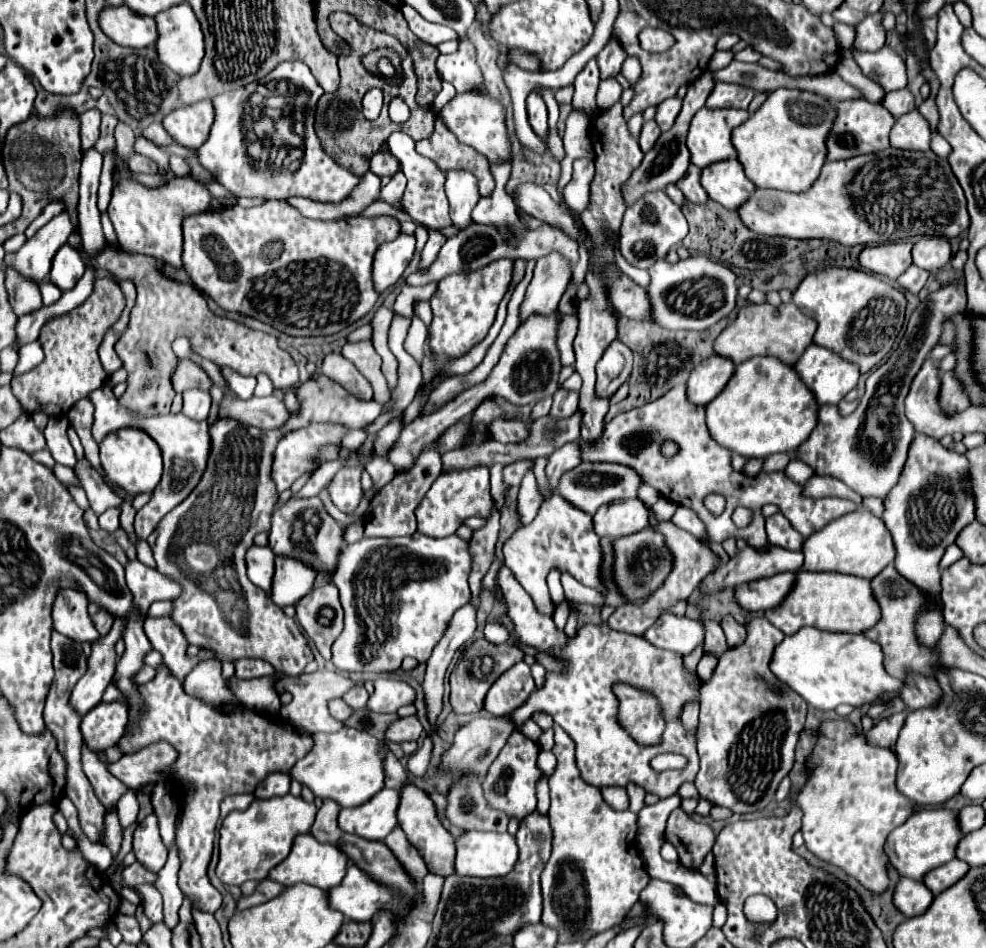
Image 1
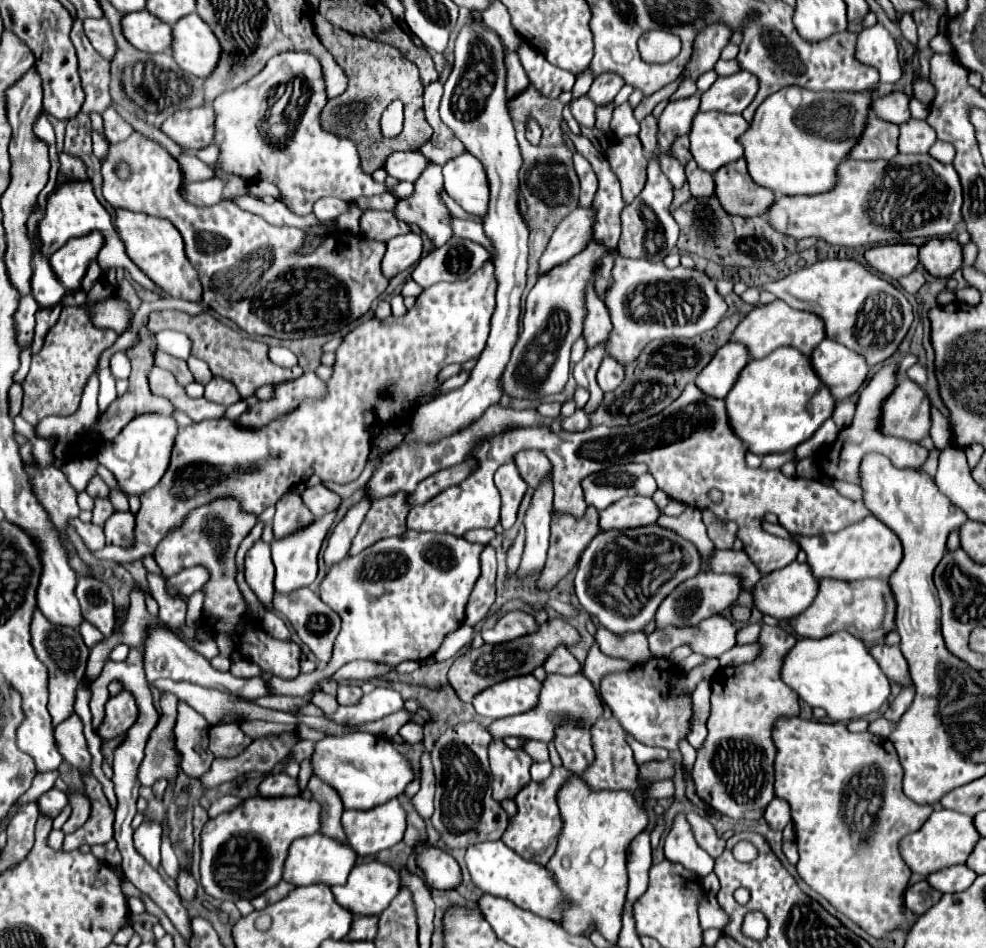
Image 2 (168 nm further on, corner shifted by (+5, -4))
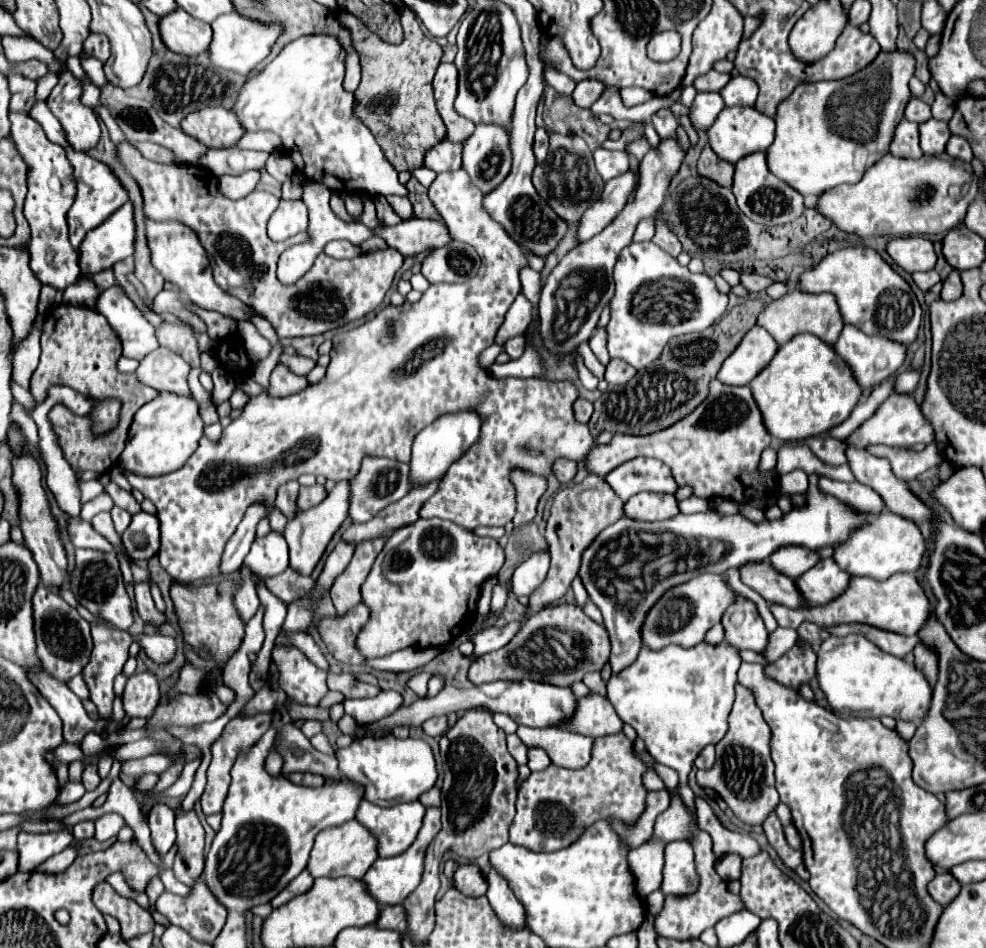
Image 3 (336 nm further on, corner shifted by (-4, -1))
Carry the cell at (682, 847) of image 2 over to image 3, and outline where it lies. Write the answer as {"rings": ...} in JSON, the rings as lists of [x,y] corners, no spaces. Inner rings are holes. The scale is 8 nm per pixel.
{"rings":[[[726,642],[718,646],[698,644],[692,648],[664,646],[662,650],[644,646],[630,666],[612,674],[606,682],[608,700],[620,720],[636,730],[656,762],[678,770],[680,798],[692,818],[696,814],[696,796],[688,788],[686,778],[702,746],[716,744],[728,730],[726,718],[734,702],[738,666],[738,650]]]}

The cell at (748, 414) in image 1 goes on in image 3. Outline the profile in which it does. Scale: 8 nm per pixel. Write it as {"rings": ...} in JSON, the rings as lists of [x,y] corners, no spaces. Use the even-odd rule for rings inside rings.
{"rings":[[[798,334],[780,346],[770,364],[750,382],[750,390],[762,412],[768,434],[778,442],[788,444],[822,436],[844,422],[862,394],[862,388],[854,382],[854,376],[842,358],[814,334]]]}

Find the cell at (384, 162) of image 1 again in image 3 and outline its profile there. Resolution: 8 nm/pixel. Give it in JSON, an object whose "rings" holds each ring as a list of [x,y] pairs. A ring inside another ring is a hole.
{"rings":[[[440,142],[424,154],[424,166],[436,174],[452,172],[460,168],[460,150],[462,146],[452,146],[450,142]]]}

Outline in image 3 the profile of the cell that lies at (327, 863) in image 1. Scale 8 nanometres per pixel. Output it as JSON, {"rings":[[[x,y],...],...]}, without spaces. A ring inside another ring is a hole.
{"rings":[[[350,820],[344,826],[322,830],[316,836],[306,870],[310,872],[312,878],[320,878],[320,876],[362,878],[366,874],[368,866],[372,866],[372,862],[376,858],[378,858],[378,854],[376,854],[376,840],[374,840],[374,836],[364,826],[360,826],[358,820]]]}

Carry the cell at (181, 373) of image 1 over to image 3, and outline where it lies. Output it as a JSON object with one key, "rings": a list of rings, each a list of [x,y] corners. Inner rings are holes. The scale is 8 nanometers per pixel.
{"rings":[[[164,322],[156,328],[156,338],[160,346],[166,346],[172,352],[180,354],[180,358],[184,358],[190,364],[190,368],[200,368],[200,350],[188,326]]]}

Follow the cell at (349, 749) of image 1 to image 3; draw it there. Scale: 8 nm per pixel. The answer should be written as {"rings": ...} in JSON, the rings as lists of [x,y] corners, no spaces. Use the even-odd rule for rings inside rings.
{"rings":[[[392,734],[382,738],[354,738],[348,748],[340,748],[336,752],[336,758],[340,774],[364,788],[364,800],[386,808],[400,802],[418,800],[424,790],[430,790],[434,786],[438,776],[436,760],[428,742],[414,738],[400,740]]]}

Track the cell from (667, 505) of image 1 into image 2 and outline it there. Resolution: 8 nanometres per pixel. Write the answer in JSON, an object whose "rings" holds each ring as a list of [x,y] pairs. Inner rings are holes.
{"rings":[[[687,507],[679,517],[669,517],[669,515],[661,515],[657,521],[661,527],[673,529],[675,533],[679,533],[685,539],[695,541],[697,549],[701,555],[707,560],[711,557],[712,552],[715,550],[715,545],[711,543],[711,539],[707,537],[707,529],[705,523],[701,519],[699,509],[695,507]]]}

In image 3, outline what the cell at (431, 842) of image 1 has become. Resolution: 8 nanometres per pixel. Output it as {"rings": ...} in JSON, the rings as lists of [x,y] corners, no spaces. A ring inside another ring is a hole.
{"rings":[[[470,862],[470,864],[458,866],[458,870],[454,874],[454,888],[466,896],[482,896],[482,894],[486,894],[488,882],[482,876],[480,868],[474,862]]]}

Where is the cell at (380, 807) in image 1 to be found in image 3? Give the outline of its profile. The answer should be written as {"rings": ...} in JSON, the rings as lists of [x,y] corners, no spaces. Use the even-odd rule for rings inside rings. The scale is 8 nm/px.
{"rings":[[[362,800],[356,810],[356,820],[372,830],[370,834],[378,842],[378,856],[388,858],[404,852],[412,844],[422,826],[424,810],[426,808],[420,806],[418,800],[390,808],[380,808],[368,800]]]}

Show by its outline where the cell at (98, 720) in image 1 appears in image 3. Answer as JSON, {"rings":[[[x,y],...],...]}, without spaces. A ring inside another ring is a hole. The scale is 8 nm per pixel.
{"rings":[[[150,672],[134,674],[132,678],[128,678],[126,690],[122,696],[124,712],[128,718],[150,718],[160,698],[162,694],[154,674]]]}

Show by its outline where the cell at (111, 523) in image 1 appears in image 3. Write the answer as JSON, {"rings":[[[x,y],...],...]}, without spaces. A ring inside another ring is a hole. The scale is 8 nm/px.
{"rings":[[[138,512],[122,534],[122,546],[132,560],[148,560],[160,548],[160,524],[154,514]]]}

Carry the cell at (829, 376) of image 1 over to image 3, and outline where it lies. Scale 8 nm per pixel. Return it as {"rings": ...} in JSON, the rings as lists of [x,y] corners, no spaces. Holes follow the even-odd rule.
{"rings":[[[844,326],[838,342],[834,344],[834,350],[836,354],[840,354],[840,358],[852,366],[852,374],[856,378],[856,382],[862,386],[862,388],[872,388],[872,386],[878,386],[880,382],[892,378],[898,368],[902,366],[904,362],[904,356],[906,356],[906,348],[900,346],[898,342],[888,342],[884,338],[872,338],[872,336],[866,336],[864,332],[856,330],[854,326]]]}

